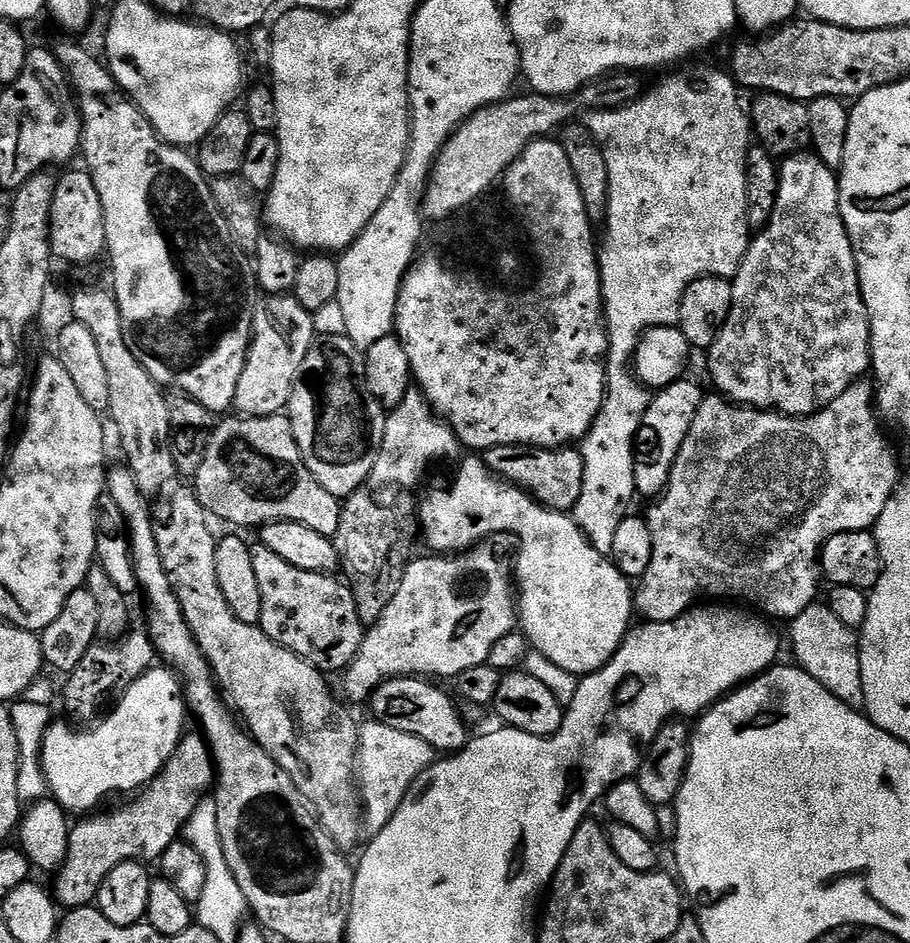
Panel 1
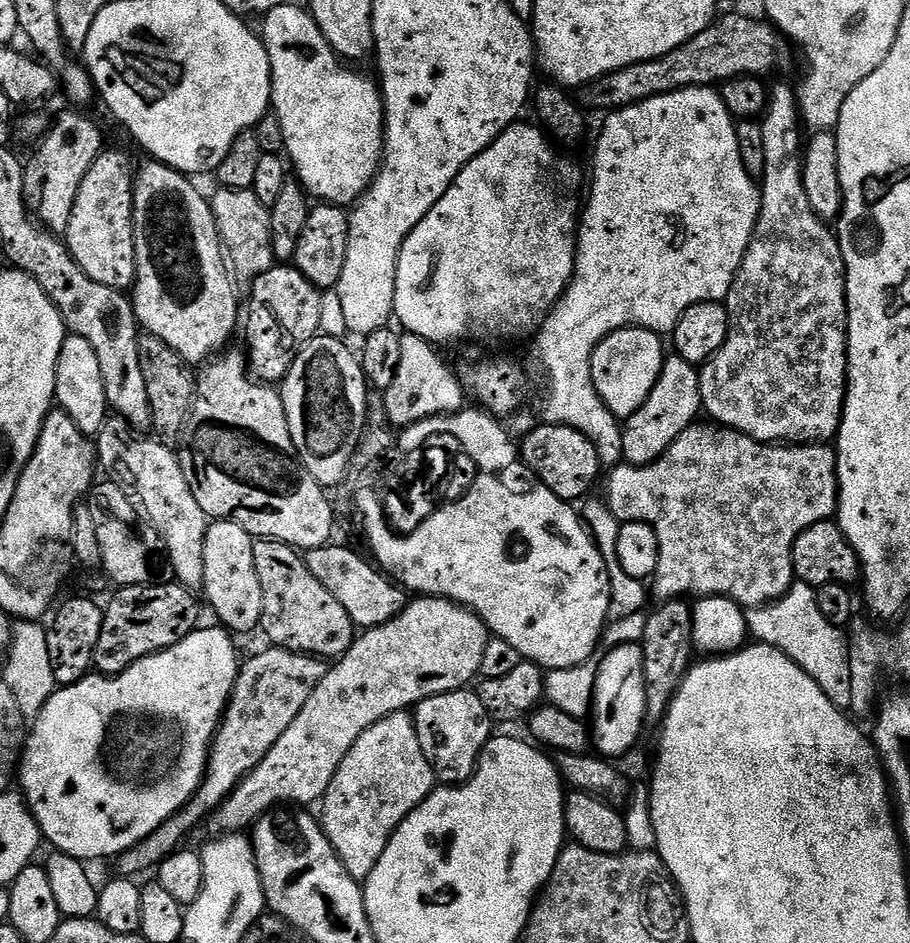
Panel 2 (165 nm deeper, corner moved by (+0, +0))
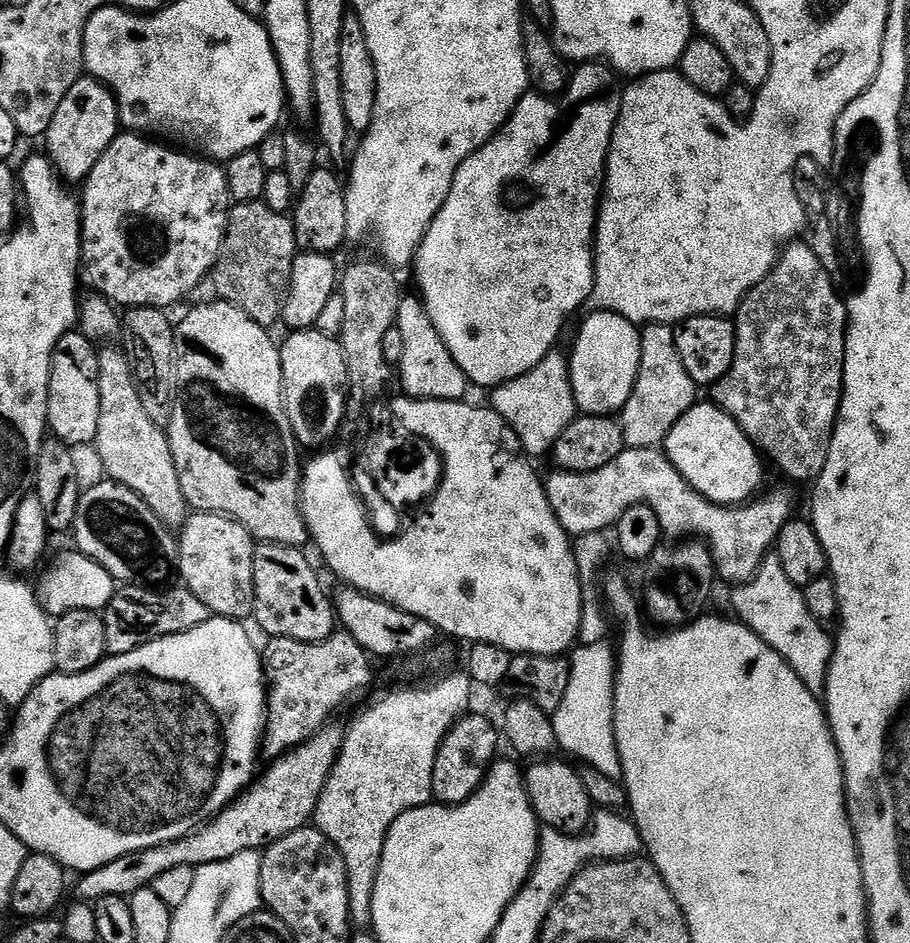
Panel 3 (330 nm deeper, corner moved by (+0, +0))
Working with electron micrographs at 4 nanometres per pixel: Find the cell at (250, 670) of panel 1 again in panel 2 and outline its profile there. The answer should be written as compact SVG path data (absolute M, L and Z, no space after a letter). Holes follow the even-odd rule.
M123 418L105 420L98 433L99 467L112 475L109 476L111 483L117 484L138 505L152 528L158 530L172 564L172 576L189 590L203 589L202 546L206 542L210 517L198 506L198 498L194 498L185 465L180 465L179 458L168 449L171 447L165 441L151 439L137 434Z

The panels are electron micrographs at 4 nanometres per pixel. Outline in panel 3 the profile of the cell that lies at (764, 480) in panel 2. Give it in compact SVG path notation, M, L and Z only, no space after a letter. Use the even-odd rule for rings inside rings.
M625 447L624 452L618 454L614 462L602 466L602 470L556 470L553 473L552 477L544 480L546 498L569 537L607 533L615 529L626 510L635 504L645 504L658 514L660 531L665 537L703 540L712 551L719 579L729 580L732 586L745 584L754 578L762 562L773 551L782 526L786 526L794 516L792 496L784 488L765 491L759 498L739 506L712 504L690 487L659 447Z

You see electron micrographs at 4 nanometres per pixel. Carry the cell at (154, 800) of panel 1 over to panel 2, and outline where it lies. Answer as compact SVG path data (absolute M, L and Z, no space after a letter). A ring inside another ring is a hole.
M275 646L265 647L265 652L260 652L257 656L246 659L240 665L240 672L236 675L232 697L228 699L228 706L224 709L224 719L220 722L220 727L216 729L216 737L212 739L212 751L208 757L208 768L204 772L204 780L200 783L200 789L192 795L192 800L178 814L171 816L154 834L150 834L140 844L134 845L129 852L124 852L118 857L120 864L119 875L124 878L139 877L139 872L144 872L148 867L160 865L167 856L172 855L181 847L180 844L204 819L211 817L216 809L228 799L229 794L236 789L245 776L252 772L270 750L274 750L274 742L290 730L290 722L298 718L298 713L302 711L302 706L306 706L310 694L322 682L322 678L328 673L329 665L319 656L307 656L301 652L291 652L285 648Z

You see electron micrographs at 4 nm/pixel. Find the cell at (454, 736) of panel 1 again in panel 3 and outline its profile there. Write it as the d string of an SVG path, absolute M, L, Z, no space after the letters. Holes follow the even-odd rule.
M465 714L442 737L432 761L432 800L442 804L465 804L480 788L480 783L497 759L496 747L502 736L484 716Z

